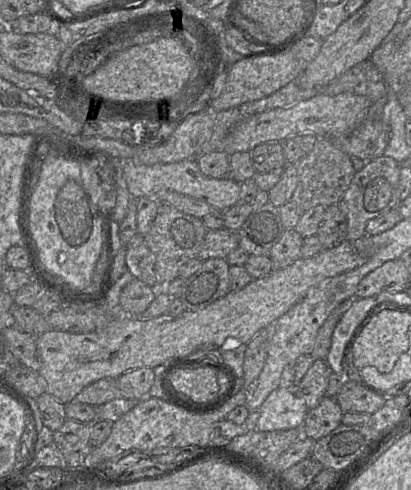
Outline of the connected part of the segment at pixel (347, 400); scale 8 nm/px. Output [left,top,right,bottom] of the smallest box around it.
[333,380,384,414]

